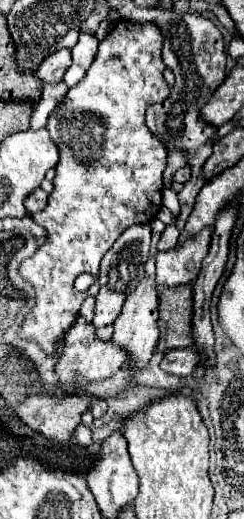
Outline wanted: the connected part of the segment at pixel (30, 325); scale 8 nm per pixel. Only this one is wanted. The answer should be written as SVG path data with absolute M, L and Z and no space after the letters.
M120 19L100 43L96 61L88 69L86 77L66 93L64 101L48 119L46 129L60 149L60 161L56 165L54 191L50 193L48 207L32 215L32 219L48 231L48 241L20 265L22 277L32 281L36 289L36 303L18 331L20 337L36 341L46 353L54 351L60 335L66 333L76 321L82 301L88 295L98 293L98 283L92 283L88 291L78 293L74 289L74 279L82 273L98 277L104 253L114 245L124 229L134 223L150 223L162 207L162 171L166 167L166 149L156 137L152 137L152 133L148 133L144 113L152 103L164 101L170 95L170 87L162 77L164 69L160 29L152 23L136 25Z

